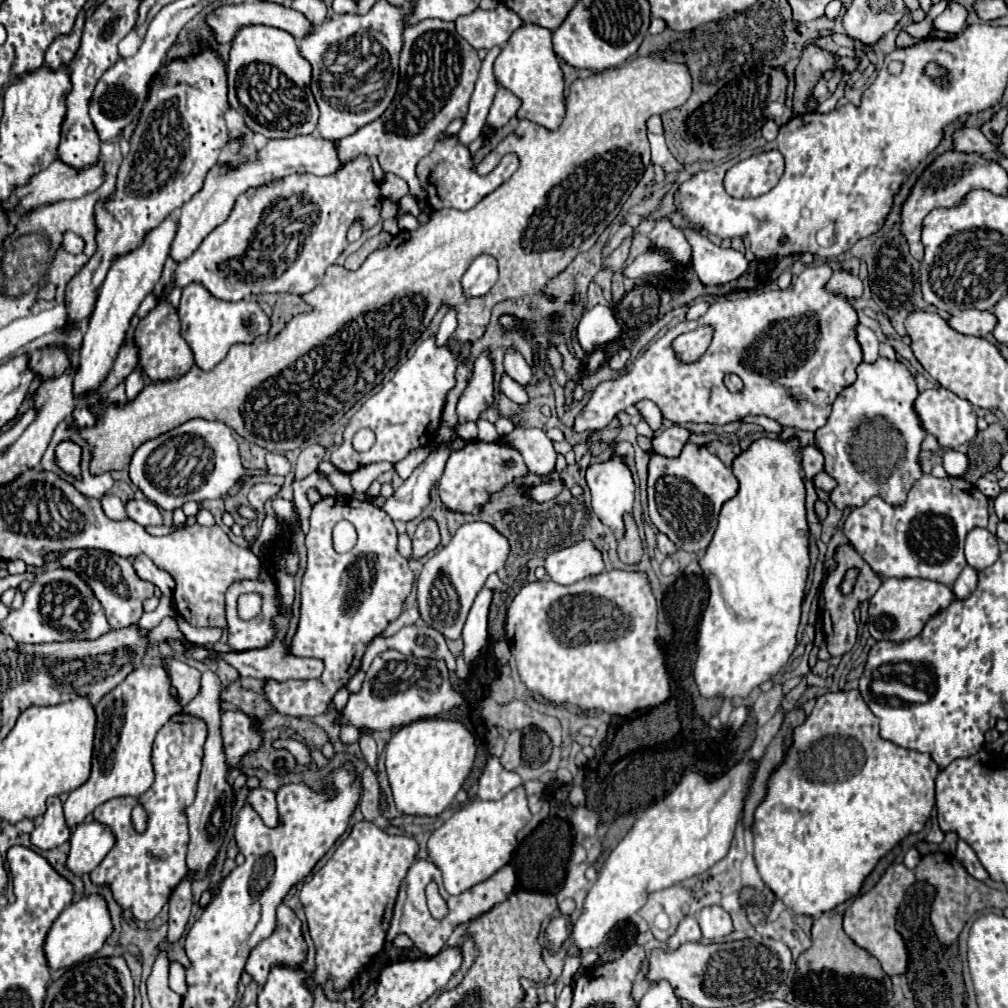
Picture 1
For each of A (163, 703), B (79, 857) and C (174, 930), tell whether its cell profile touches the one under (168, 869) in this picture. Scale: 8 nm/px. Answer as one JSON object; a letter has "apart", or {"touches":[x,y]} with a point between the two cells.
{"A":{"touches":[151,763]},"B":{"touches":[110,849]},"C":{"touches":[175,887]}}

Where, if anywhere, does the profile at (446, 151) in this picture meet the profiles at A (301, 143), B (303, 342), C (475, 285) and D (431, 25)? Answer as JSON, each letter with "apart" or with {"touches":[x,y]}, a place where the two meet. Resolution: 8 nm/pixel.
{"A":"apart","B":{"touches":[499,184]},"C":"apart","D":{"touches":[425,156]}}

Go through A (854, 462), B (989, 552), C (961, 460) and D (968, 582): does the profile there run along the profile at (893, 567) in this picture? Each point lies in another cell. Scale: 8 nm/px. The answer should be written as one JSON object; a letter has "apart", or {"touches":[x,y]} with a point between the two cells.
{"A":{"touches":[885,500]},"B":{"touches":[964,542]},"C":{"touches":[955,476]},"D":{"touches":[958,575]}}

